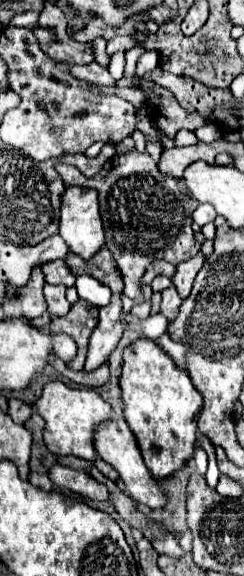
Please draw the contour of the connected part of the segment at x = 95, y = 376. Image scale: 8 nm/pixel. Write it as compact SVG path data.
M51 357L49 359L53 365L57 365L57 371L61 373L61 375L65 375L67 379L73 379L75 383L79 383L79 385L83 385L83 387L103 387L107 381L109 381L109 369L107 369L107 365L103 365L103 367L99 367L97 371L91 371L91 373L77 373L77 371L71 371L63 361L59 361L57 357Z

